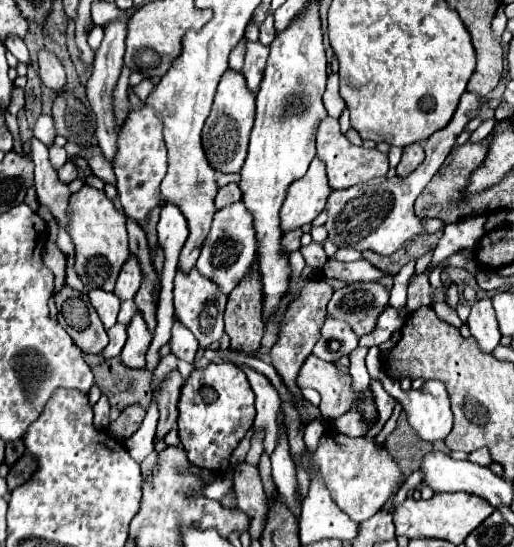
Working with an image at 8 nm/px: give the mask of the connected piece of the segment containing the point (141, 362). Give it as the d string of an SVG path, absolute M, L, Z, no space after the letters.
M137 313L131 323L129 323L129 331L127 331L127 343L119 355L121 363L131 367L131 369L143 369L145 367L145 351L153 339L153 335L149 333L141 313Z

